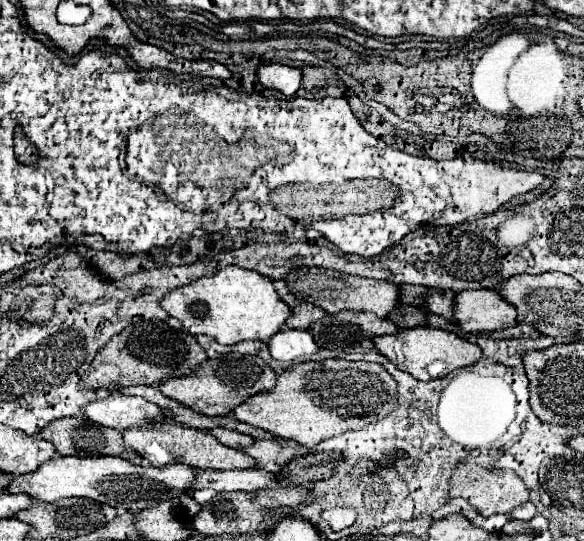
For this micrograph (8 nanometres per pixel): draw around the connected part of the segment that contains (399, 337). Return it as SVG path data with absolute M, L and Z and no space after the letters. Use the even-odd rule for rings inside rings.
M410 328L400 330L398 334L386 334L376 338L376 348L400 370L412 374L418 380L434 380L444 378L456 368L472 366L482 358L482 350L478 344L472 344L448 330L434 330L434 328Z

